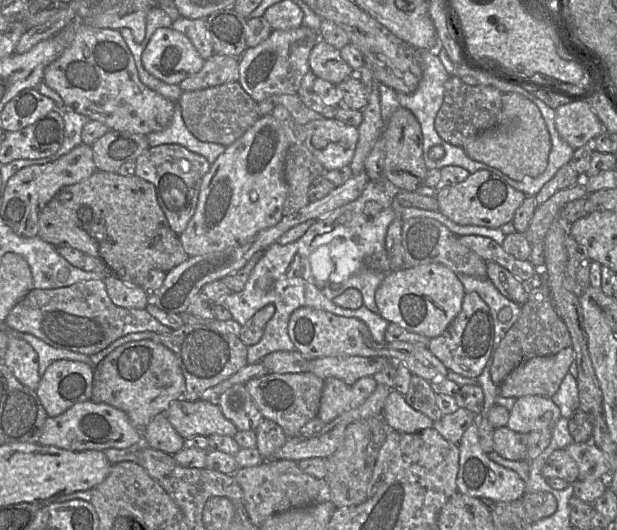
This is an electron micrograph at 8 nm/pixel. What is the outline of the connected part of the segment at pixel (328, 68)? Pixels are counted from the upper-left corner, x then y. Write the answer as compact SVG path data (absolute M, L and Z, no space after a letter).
M319 39L309 56L309 68L317 78L338 85L355 72L342 59L340 51Z

